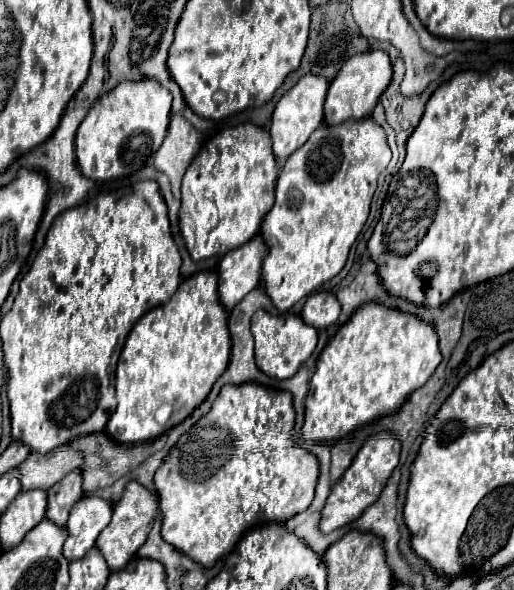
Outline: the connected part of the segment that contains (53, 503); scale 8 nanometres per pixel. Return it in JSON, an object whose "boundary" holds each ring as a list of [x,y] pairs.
{"boundary":[[[72,471],[68,473],[62,481],[58,481],[54,487],[48,489],[48,509],[46,517],[54,521],[56,525],[64,527],[68,521],[68,513],[72,505],[82,499],[82,471]]]}

